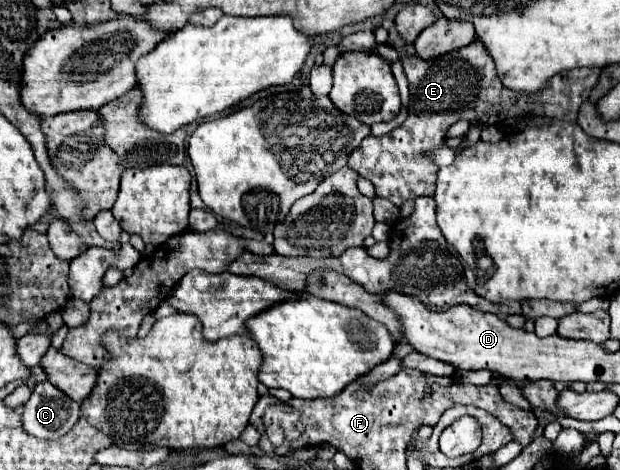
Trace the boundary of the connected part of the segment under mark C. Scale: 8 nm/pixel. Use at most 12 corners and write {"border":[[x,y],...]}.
{"border":[[50,381],[22,409],[22,427],[40,439],[66,435],[80,403]]}

